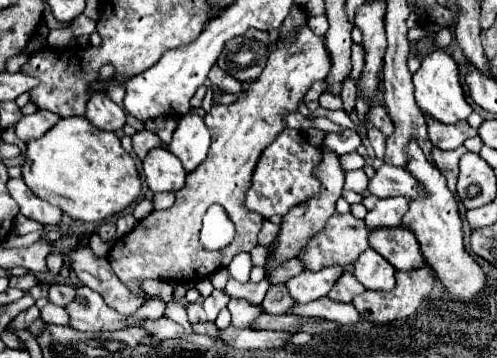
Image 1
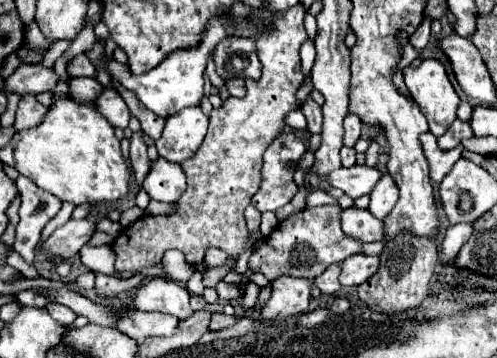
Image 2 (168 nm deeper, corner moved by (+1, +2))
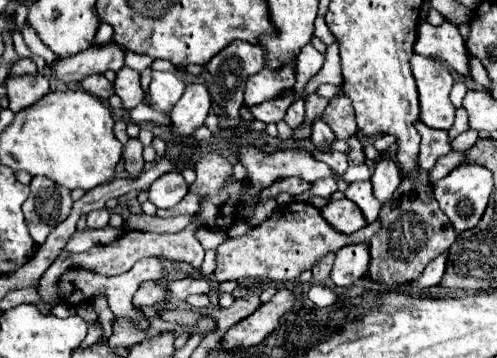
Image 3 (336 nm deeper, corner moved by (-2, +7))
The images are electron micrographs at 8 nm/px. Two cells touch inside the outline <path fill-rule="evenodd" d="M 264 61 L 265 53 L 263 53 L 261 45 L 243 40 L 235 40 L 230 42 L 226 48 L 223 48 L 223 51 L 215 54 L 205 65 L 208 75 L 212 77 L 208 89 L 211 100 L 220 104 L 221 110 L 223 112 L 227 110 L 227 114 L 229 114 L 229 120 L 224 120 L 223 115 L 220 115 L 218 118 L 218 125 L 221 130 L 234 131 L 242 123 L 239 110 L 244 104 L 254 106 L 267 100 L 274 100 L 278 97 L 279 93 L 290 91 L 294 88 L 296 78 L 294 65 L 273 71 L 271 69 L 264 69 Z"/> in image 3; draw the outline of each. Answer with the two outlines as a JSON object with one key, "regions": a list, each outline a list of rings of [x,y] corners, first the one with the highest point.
{"regions":[[[[235,40],[230,42],[223,51],[218,52],[209,60],[206,66],[208,75],[211,75],[210,87],[208,92],[210,93],[211,100],[220,104],[221,110],[229,114],[229,120],[224,120],[224,116],[220,115],[219,127],[221,130],[227,129],[234,131],[237,126],[242,123],[239,115],[239,110],[244,105],[244,88],[247,78],[260,70],[264,69],[265,53],[261,45],[254,44],[243,40]]],[[[289,65],[277,71],[262,69],[257,74],[249,76],[244,88],[244,104],[261,104],[276,99],[279,93],[293,89],[296,78],[294,67]]]]}

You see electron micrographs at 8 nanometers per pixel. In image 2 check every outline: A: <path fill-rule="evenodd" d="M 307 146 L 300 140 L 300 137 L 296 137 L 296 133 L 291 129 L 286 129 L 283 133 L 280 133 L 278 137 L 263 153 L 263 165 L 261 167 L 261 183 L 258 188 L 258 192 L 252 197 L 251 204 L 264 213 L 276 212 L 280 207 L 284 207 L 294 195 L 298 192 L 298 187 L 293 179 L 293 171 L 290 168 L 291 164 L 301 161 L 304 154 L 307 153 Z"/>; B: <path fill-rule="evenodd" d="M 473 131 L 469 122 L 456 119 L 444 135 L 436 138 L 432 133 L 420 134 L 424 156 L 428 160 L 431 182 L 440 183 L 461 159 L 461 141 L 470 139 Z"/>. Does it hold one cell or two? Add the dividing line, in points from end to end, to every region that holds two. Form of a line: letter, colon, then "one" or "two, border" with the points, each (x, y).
A: one
B: two, border (437, 138), (437, 144), (444, 149), (460, 145)

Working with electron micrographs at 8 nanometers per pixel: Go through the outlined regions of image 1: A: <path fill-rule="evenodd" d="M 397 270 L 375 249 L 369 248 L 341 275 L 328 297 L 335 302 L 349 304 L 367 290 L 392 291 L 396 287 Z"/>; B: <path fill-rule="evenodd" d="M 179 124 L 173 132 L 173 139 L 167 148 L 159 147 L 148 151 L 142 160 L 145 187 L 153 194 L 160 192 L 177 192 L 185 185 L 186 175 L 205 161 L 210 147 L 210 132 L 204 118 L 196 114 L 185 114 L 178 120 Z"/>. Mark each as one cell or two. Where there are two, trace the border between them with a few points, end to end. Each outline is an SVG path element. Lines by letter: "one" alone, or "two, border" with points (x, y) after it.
A: two, border (350, 267), (352, 274), (367, 289)
B: two, border (168, 148), (179, 161), (187, 173)

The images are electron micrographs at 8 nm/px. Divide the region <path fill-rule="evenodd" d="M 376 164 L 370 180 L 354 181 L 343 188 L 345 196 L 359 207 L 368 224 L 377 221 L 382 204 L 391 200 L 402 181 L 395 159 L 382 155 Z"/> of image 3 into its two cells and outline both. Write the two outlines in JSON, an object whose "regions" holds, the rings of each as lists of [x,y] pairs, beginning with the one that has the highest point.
{"regions":[[[[382,155],[376,164],[370,182],[375,198],[382,205],[391,200],[394,192],[399,189],[402,175],[395,159]]],[[[370,180],[351,182],[350,185],[343,188],[343,191],[348,200],[353,201],[363,212],[364,219],[368,224],[377,221],[382,205],[374,196]]]]}

